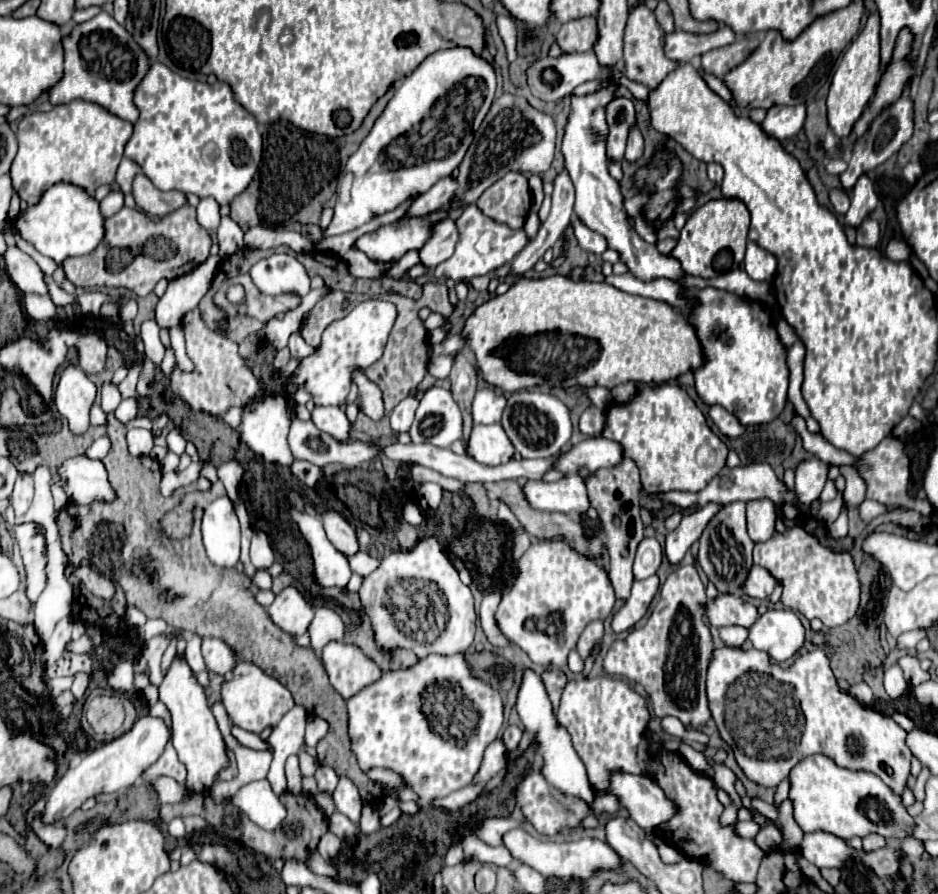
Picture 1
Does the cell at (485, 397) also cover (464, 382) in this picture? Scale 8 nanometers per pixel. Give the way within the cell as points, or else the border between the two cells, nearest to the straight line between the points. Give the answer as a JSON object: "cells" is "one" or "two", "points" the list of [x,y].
{"cells":"two","points":[[474,425],[472,404],[475,398],[475,393],[477,392],[479,386]]}

